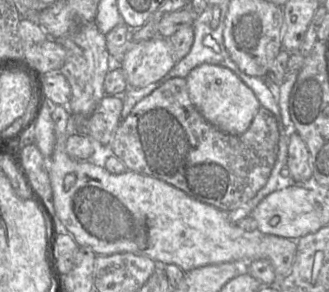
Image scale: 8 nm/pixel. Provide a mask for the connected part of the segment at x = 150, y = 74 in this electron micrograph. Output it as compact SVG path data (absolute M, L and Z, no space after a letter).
M156 37L150 40L141 41L137 43L131 43L129 38L127 50L125 51L122 58L121 68L124 72L124 75L126 77L129 87L137 89L137 88L146 87L150 84L158 82L166 74L168 74L169 71L172 68L174 68L175 65L176 65L176 62L171 55L171 46L167 38Z

